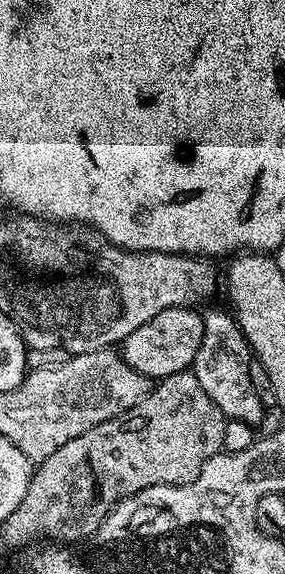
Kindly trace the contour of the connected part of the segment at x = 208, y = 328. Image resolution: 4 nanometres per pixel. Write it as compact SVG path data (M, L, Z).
M210 310L202 314L204 340L200 342L200 352L196 352L192 372L196 380L200 380L200 388L204 388L208 396L212 396L212 404L220 408L225 418L257 427L258 421L264 415L264 409L255 389L252 388L249 376L249 364L252 361L250 344L233 313L223 310Z

